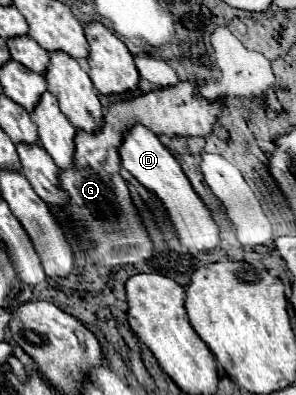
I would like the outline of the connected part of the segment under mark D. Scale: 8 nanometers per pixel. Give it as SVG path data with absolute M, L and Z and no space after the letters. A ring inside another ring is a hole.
M136 124L122 140L120 160L122 160L122 166L142 186L146 186L150 192L154 192L162 200L162 204L164 204L164 208L166 208L166 212L168 212L168 216L170 216L170 220L174 224L174 230L176 230L180 242L188 250L208 252L208 250L214 250L220 244L220 230L214 224L210 210L200 200L200 196L194 192L188 176L184 174L182 166L178 164L178 160L172 156L172 152L160 142L160 138L154 132L150 132L142 124Z

